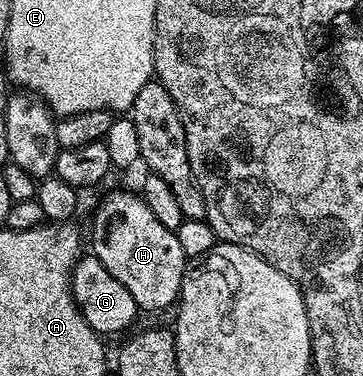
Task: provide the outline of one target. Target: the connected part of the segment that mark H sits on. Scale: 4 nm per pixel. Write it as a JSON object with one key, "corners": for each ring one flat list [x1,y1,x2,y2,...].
{"corners":[[138,193,111,194,100,204,91,226,89,246,95,249,93,257,101,260,109,273,129,288,129,296,133,296,140,311,163,310,178,303,183,272,189,260,185,252,181,252,181,240,177,240,175,231,165,228,165,224,149,212,149,204,145,204]]}

